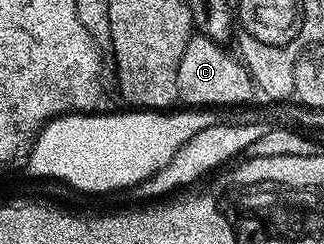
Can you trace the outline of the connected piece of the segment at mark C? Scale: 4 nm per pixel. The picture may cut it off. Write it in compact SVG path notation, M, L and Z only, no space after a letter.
M195 35L191 37L188 47L184 47L184 59L180 59L180 71L176 71L176 87L178 88L178 101L186 107L229 107L245 106L250 96L255 96L254 81L250 77L246 66L233 52L226 50L225 44L216 42L211 37Z

